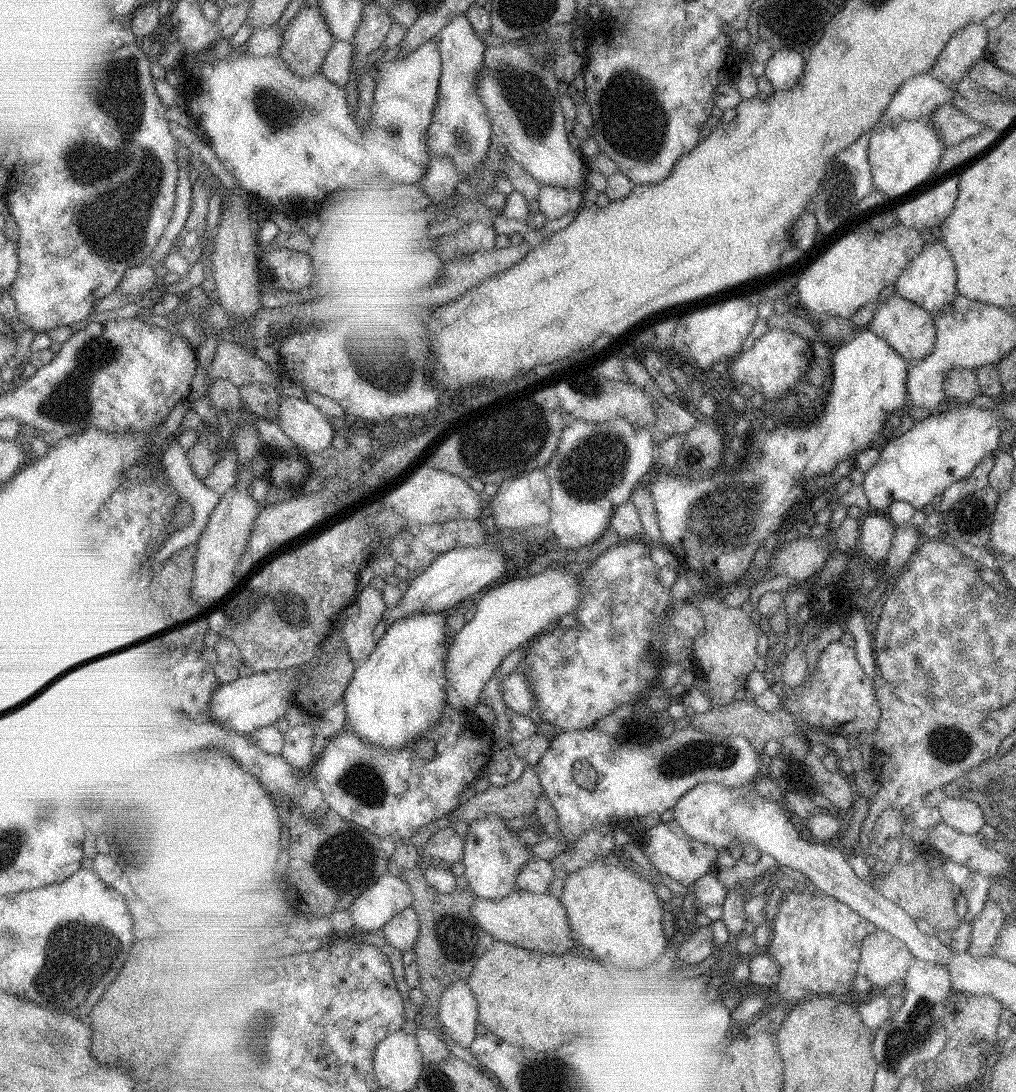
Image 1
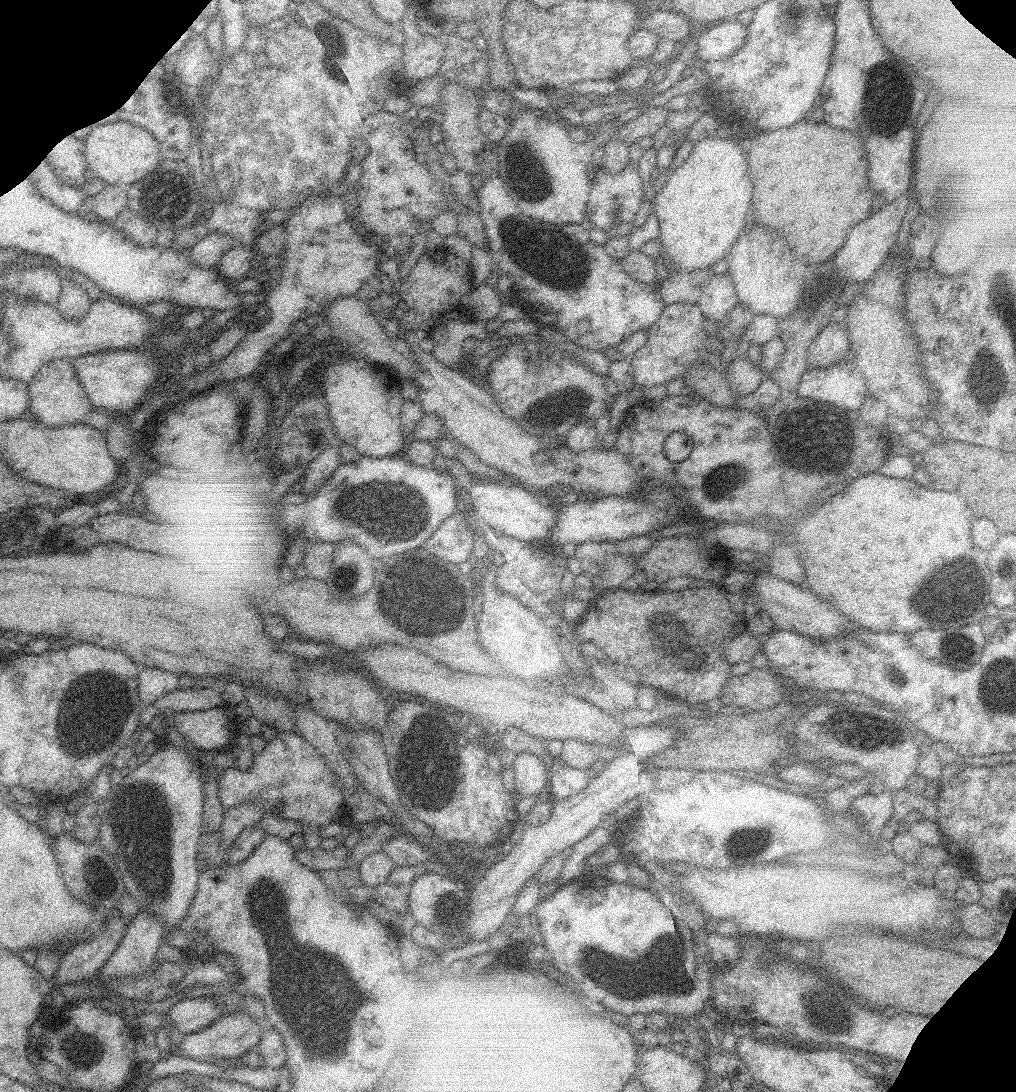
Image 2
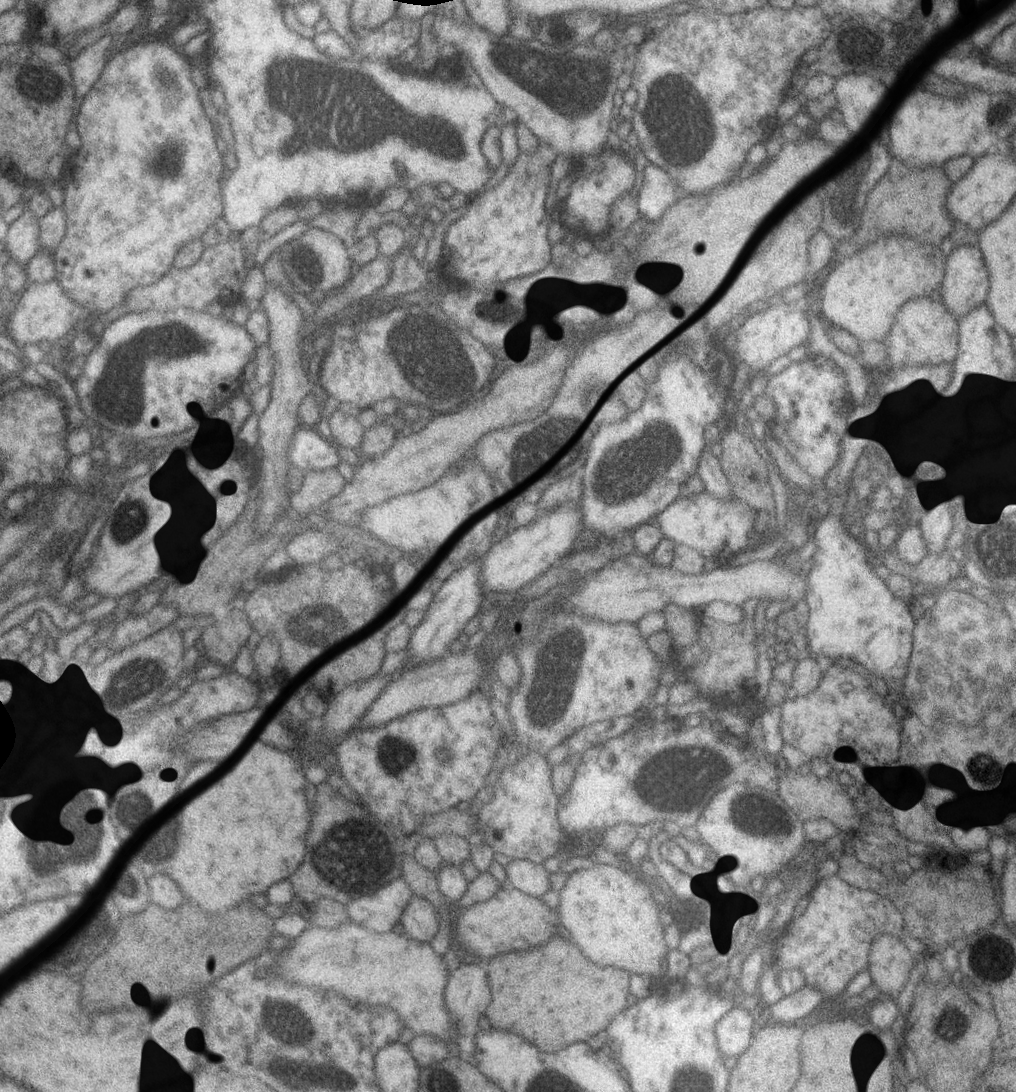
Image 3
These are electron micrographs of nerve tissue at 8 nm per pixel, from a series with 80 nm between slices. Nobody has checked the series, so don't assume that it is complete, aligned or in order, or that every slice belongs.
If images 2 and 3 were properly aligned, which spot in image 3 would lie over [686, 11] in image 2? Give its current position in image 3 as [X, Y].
[778, 1034]

